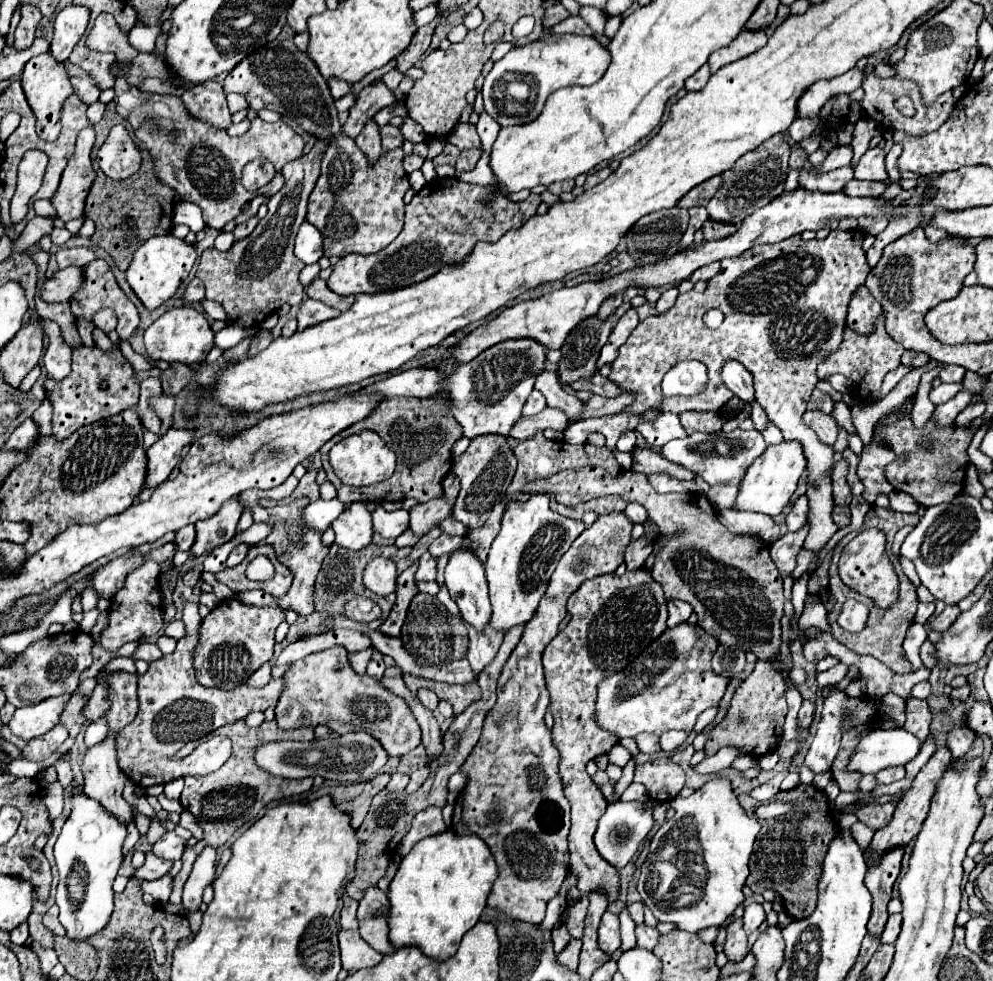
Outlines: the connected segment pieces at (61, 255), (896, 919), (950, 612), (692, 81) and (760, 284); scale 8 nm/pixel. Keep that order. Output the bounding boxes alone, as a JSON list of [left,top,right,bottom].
[[56,248,96,268],[880,914,902,944],[930,606,960,632],[684,64,710,92],[608,228,870,574]]

